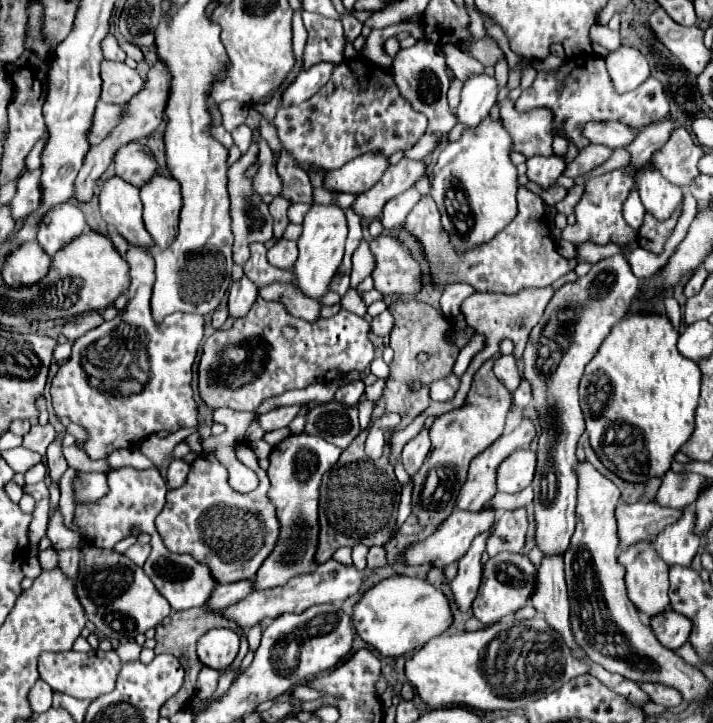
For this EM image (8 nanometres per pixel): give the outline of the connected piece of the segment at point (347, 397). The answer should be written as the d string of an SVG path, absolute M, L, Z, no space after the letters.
M361 380L349 382L349 384L343 384L341 388L337 388L335 400L341 404L347 404L347 406L355 406L363 398L363 392L365 392L365 384Z

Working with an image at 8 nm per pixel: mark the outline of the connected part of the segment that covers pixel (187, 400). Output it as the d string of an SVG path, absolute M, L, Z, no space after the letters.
M129 246L125 258L131 266L131 286L127 292L125 310L119 312L111 322L103 322L99 328L93 328L75 340L71 358L59 368L51 382L51 400L57 416L69 416L71 422L81 424L89 432L89 440L83 448L93 460L105 458L121 448L135 448L153 432L177 432L197 424L197 404L191 390L191 366L204 337L204 319L196 314L175 312L169 314L161 326L157 326L149 306L151 288L155 282L153 254L149 248Z

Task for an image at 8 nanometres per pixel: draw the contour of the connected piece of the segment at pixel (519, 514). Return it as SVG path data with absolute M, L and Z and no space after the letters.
M517 508L511 512L501 512L495 520L493 534L487 542L487 554L495 556L499 552L521 552L527 536L527 512Z

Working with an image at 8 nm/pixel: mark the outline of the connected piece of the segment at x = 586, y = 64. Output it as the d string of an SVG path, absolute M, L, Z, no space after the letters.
M597 54L567 60L567 64L561 66L557 72L539 72L535 82L521 92L521 96L517 98L515 104L517 104L517 110L521 110L521 112L539 108L539 106L551 108L555 114L553 128L557 128L559 122L563 122L567 138L573 140L579 150L589 144L589 140L581 134L585 122L617 120L617 122L625 122L633 128L643 128L651 122L663 120L669 112L665 88L657 78L649 78L639 88L635 88L627 94L617 94L613 90L607 70L605 70L605 60Z

